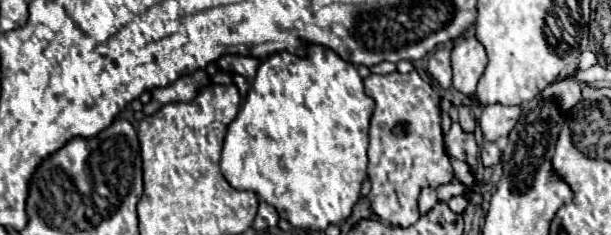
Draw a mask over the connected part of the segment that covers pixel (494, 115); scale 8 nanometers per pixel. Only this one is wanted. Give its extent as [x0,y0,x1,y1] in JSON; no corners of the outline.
[480,103,522,141]

